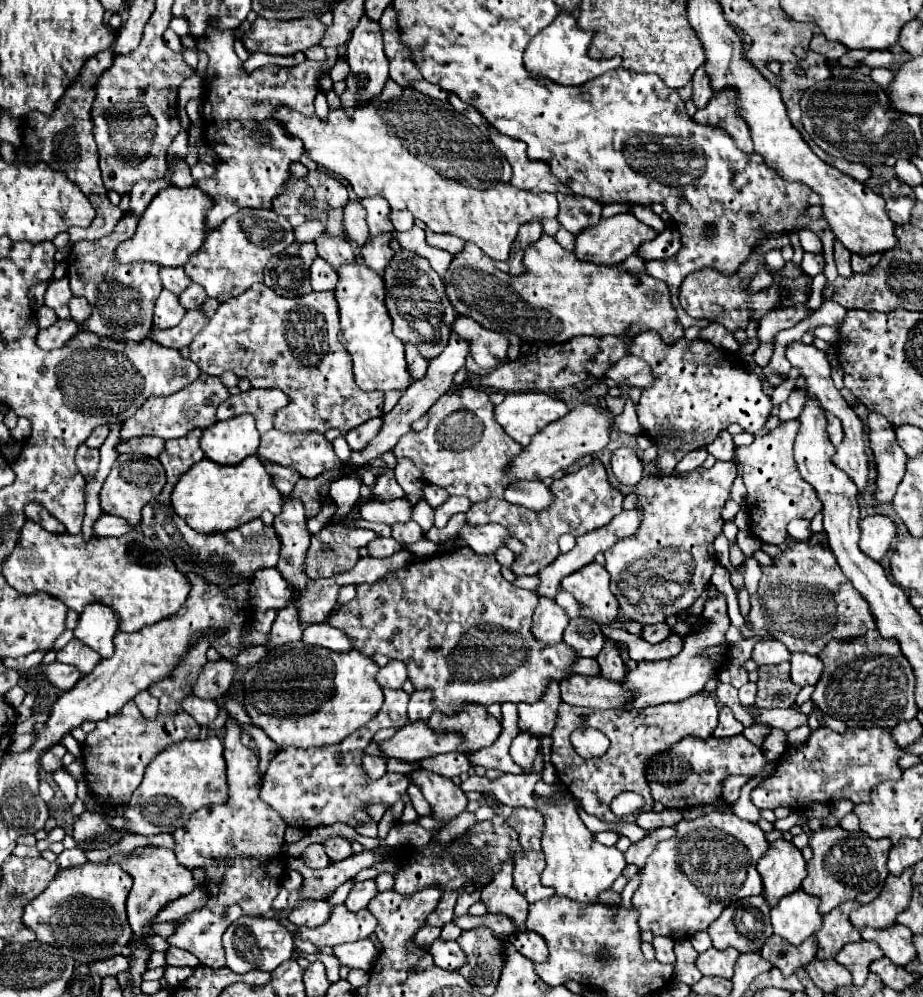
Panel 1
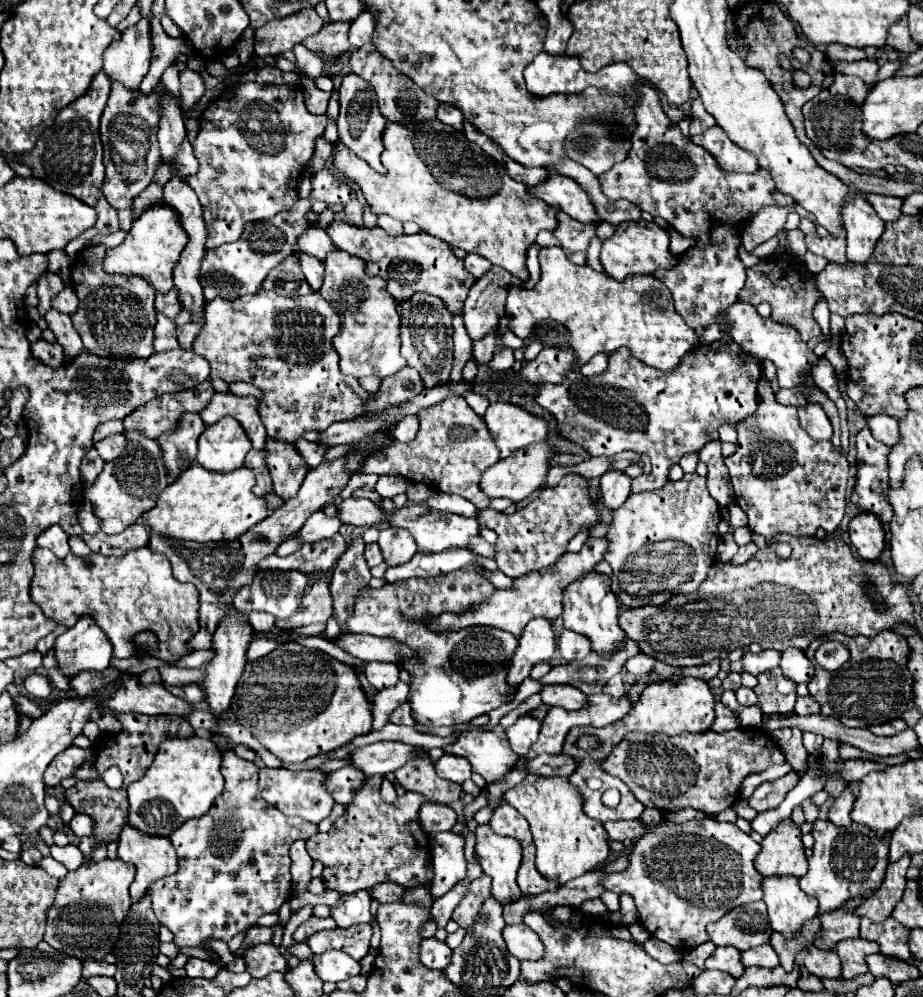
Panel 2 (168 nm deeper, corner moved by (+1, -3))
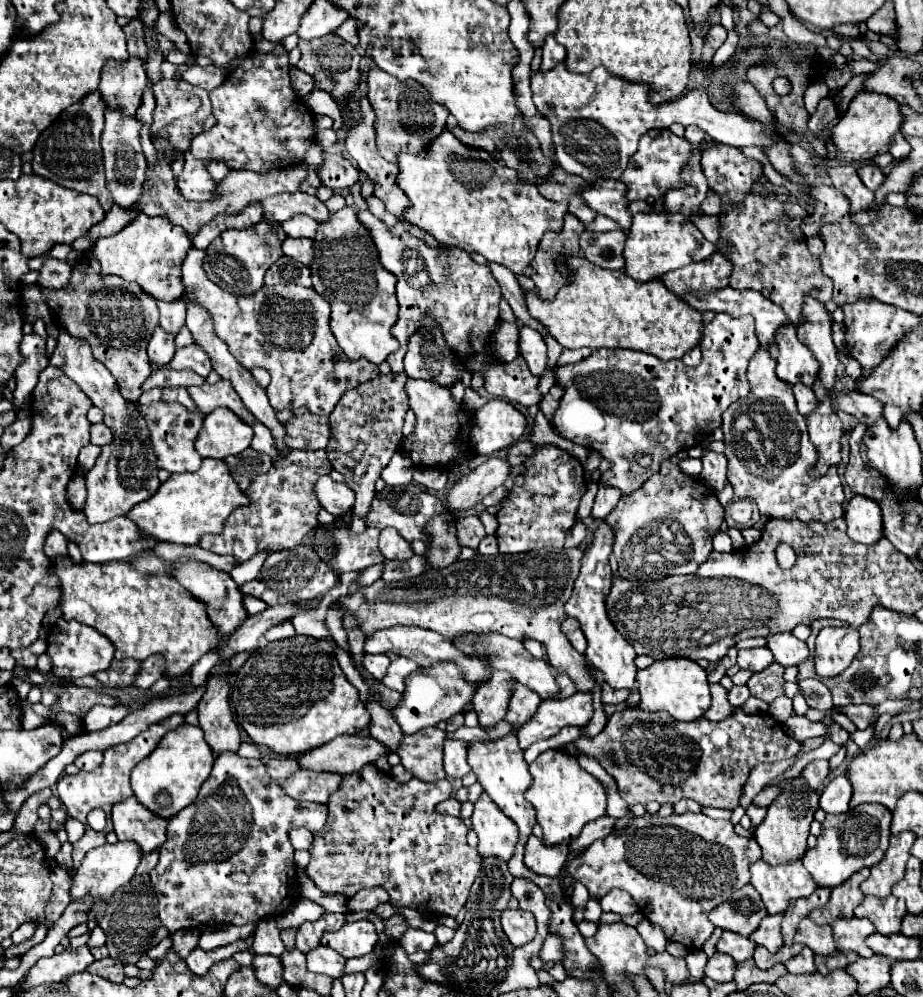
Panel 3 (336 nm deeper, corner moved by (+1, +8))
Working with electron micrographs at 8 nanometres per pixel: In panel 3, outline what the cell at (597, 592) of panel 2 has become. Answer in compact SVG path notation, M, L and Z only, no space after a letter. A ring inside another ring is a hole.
M600 523L594 541L590 543L590 547L586 549L584 557L582 557L582 567L580 567L580 575L574 583L572 595L566 601L564 609L568 617L574 617L580 623L580 629L584 631L586 639L588 639L588 649L586 649L586 661L594 667L598 667L604 677L606 683L610 683L614 689L634 689L634 677L636 677L636 665L634 665L634 657L636 651L634 647L618 633L618 629L614 627L614 623L608 617L608 609L606 609L606 597L610 593L612 587L612 571L608 565L608 557L612 553L612 531L608 531L606 523Z

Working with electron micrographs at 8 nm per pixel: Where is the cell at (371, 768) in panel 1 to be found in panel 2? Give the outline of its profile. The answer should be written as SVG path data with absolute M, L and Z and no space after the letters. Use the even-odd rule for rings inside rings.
M344 766L344 768L328 774L326 788L328 788L328 792L336 804L346 806L354 798L354 794L360 790L364 778L366 776L360 770L352 768L352 766Z

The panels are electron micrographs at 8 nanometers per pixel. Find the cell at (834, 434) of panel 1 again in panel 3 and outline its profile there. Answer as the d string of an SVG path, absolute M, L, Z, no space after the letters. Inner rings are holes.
M800 383L792 385L792 389L794 389L794 397L796 397L796 403L798 403L798 411L800 411L800 415L808 417L810 413L814 413L814 411L816 411L816 405L818 405L816 393L814 393L810 387L800 385Z

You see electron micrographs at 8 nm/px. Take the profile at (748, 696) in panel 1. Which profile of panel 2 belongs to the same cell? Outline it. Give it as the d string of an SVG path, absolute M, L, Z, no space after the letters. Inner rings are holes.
M740 686L740 688L736 690L736 698L738 698L738 704L740 704L740 706L754 706L754 704L758 702L754 690L744 688L744 686Z

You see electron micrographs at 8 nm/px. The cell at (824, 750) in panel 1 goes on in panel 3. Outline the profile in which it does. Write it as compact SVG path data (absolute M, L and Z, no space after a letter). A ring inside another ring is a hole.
M750 805L748 809L746 809L746 815L752 819L752 831L756 829L756 825L760 825L760 821L766 817L766 807L758 807L758 805Z

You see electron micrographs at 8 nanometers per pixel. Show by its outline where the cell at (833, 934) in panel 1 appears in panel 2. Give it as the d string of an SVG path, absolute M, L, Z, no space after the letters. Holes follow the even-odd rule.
M846 904L838 910L820 914L820 922L822 928L816 934L814 946L820 950L828 950L834 948L836 942L846 940L846 938L858 938L858 930L860 930L860 916L852 914L852 908Z

